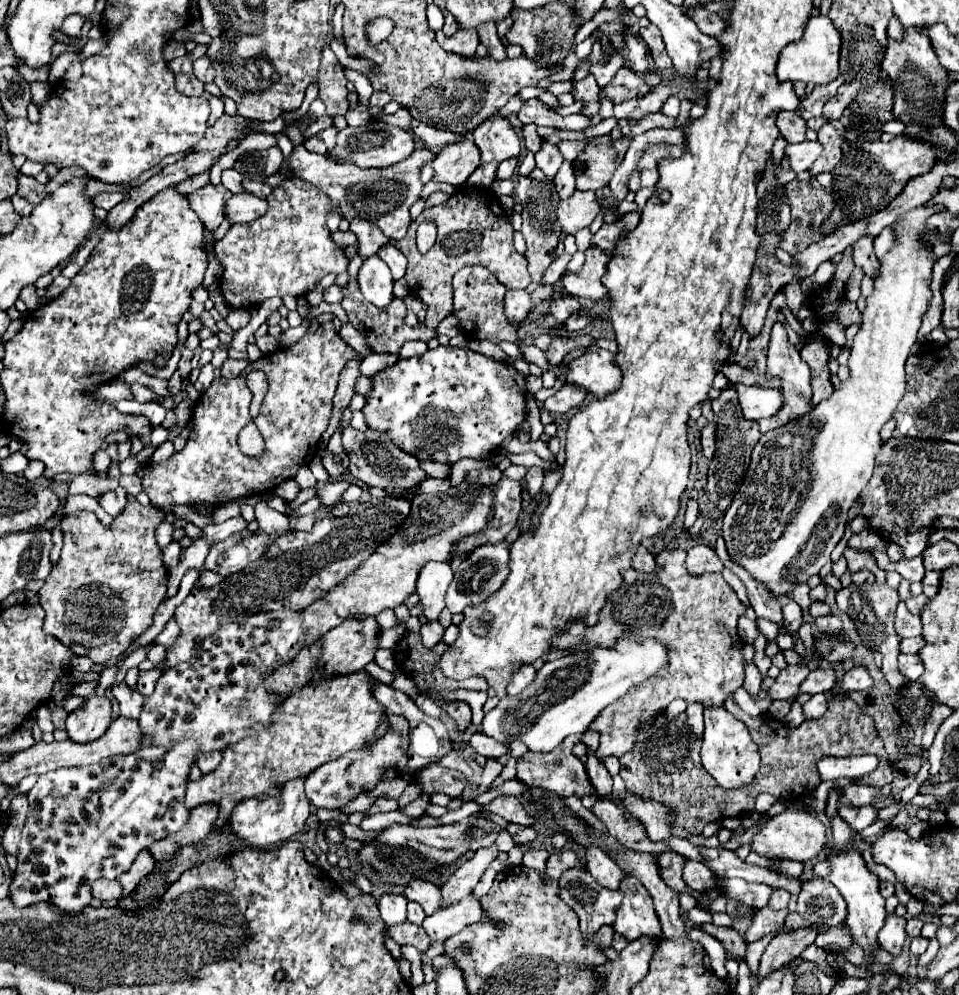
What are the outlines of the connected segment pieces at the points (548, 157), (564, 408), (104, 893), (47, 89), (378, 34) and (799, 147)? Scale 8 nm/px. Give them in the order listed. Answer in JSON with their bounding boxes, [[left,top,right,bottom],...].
[[535,143,563,181],[543,385,587,413],[91,879,121,901],[30,81,53,109],[367,19,393,43],[785,141,821,173]]

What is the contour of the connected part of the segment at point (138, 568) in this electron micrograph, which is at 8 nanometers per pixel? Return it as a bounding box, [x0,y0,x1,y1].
[39,497,169,665]

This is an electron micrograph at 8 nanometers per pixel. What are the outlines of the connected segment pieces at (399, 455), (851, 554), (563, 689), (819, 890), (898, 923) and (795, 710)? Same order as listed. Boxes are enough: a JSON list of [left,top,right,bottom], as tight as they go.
[[343,425,427,489],[843,547,886,583],[481,637,667,753],[797,877,845,925],[877,915,907,957],[785,703,805,727]]

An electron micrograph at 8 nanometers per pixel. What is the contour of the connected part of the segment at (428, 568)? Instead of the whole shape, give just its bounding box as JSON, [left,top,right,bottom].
[417,563,453,621]

